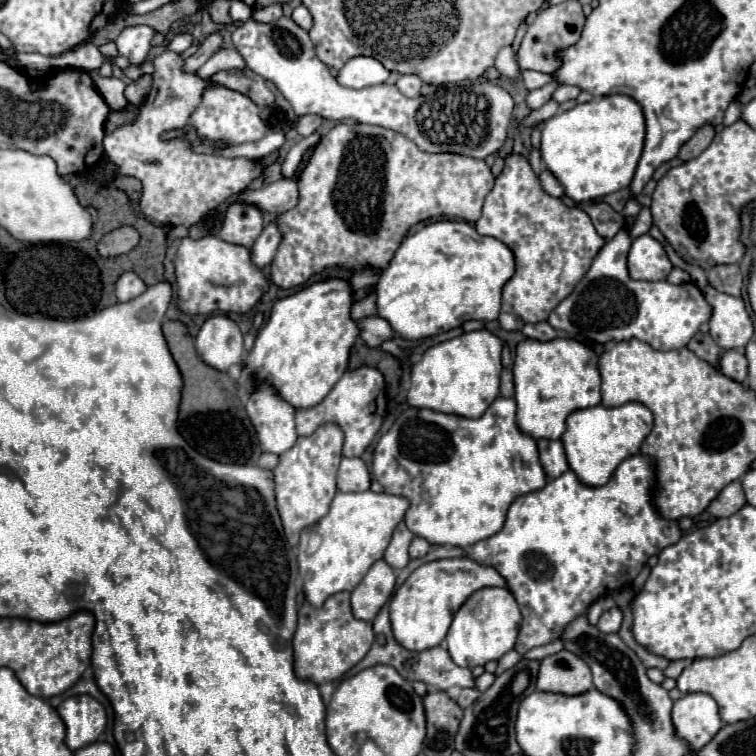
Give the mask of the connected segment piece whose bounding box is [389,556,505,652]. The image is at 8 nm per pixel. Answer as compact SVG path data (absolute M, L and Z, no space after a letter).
M467 556L433 560L419 566L393 594L389 604L395 640L407 650L415 650L415 652L439 646L461 604L475 590L485 586L505 586L505 580L497 574L495 568L487 568Z

